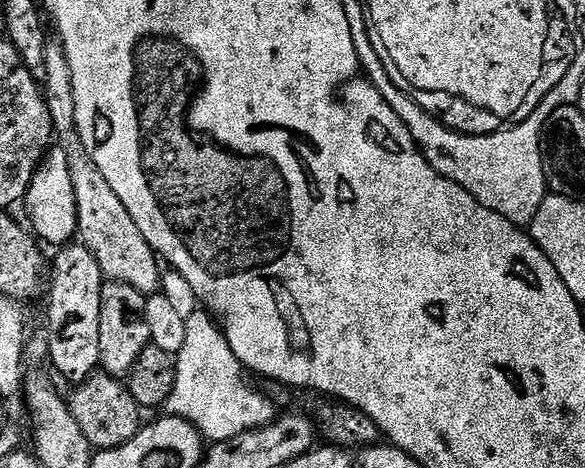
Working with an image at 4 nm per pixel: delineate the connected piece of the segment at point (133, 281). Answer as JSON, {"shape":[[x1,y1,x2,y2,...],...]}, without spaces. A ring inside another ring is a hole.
{"shape":[[50,49,44,58,43,86,46,88,48,108,52,126,58,136,58,143,64,146,68,154,66,166,72,177,72,197,74,200,74,223,78,228,79,242,92,254,105,277,113,283,125,283,142,292,145,297,160,291,162,267,152,247,142,237,138,225,130,217,126,205,118,201,118,193,110,189,106,177,92,162,81,136,77,135,76,118,74,117,74,89,68,63,61,52],[157,263,157,264,156,264],[160,266,160,267,159,267]]}

